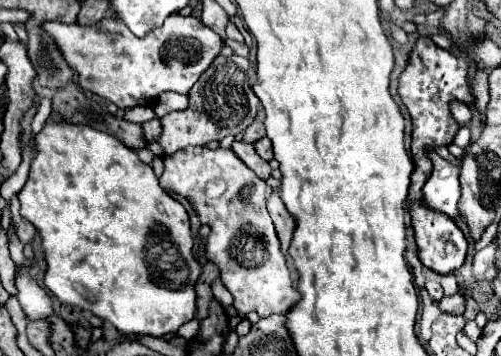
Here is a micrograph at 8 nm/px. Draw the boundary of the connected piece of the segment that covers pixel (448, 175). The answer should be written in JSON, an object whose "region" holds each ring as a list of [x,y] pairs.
{"region":[[[431,154],[431,160],[433,160],[433,172],[423,186],[423,202],[433,210],[457,218],[459,216],[457,202],[461,196],[457,166],[449,164],[437,154]]]}

